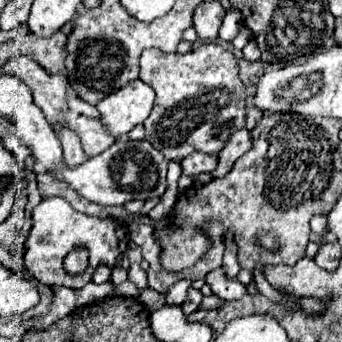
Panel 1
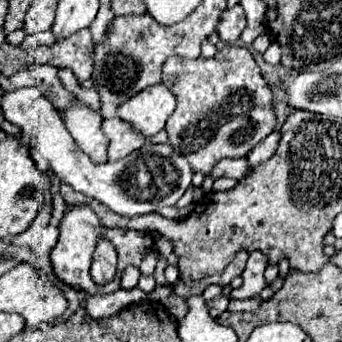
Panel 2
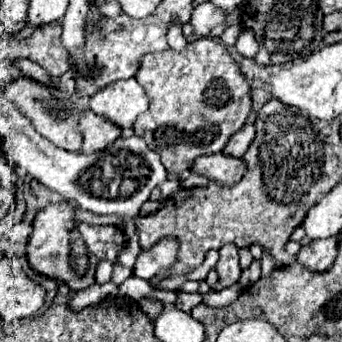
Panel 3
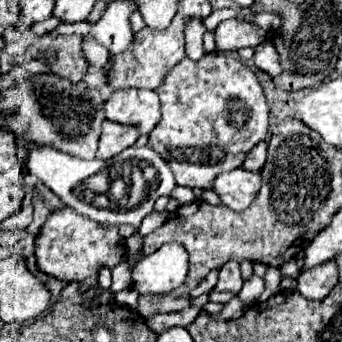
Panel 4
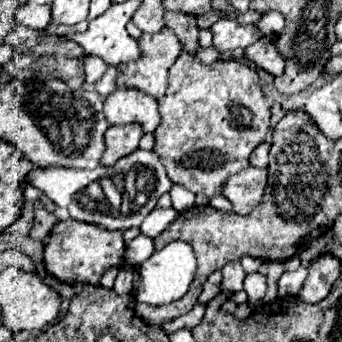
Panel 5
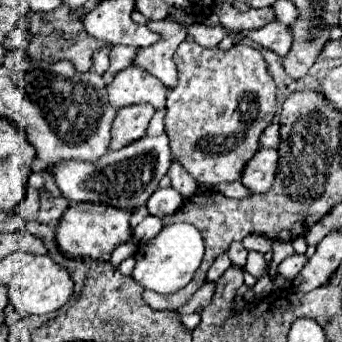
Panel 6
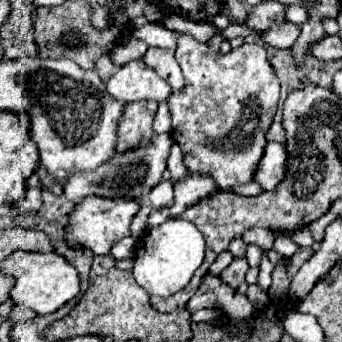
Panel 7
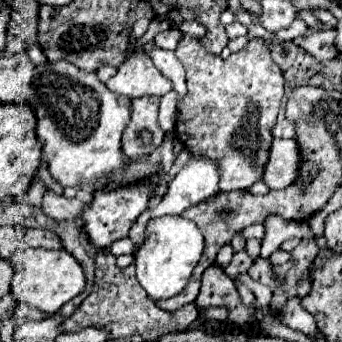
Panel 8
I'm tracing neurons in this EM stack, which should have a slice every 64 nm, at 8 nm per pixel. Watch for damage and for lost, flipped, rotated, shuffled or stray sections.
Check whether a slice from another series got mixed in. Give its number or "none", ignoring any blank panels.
none

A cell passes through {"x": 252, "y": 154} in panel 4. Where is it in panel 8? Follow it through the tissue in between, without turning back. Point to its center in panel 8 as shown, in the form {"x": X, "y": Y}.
{"x": 283, "y": 129}

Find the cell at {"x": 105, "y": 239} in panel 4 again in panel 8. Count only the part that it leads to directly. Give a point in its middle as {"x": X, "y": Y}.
{"x": 108, "y": 219}

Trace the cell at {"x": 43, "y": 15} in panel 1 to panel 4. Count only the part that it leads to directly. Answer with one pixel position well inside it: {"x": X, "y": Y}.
{"x": 75, "y": 3}

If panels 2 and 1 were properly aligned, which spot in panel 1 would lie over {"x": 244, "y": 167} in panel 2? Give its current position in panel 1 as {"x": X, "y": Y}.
{"x": 222, "y": 161}

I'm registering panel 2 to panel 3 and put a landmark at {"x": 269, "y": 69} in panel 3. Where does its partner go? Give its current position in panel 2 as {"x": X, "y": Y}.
{"x": 299, "y": 73}

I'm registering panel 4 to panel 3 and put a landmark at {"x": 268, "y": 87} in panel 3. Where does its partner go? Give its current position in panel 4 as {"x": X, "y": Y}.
{"x": 282, "y": 110}

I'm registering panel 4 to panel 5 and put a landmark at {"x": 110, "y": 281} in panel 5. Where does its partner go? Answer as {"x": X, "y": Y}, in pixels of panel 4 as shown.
{"x": 107, "y": 273}

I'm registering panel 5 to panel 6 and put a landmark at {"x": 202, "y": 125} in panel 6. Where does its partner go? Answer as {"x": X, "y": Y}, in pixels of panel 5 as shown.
{"x": 198, "y": 140}

